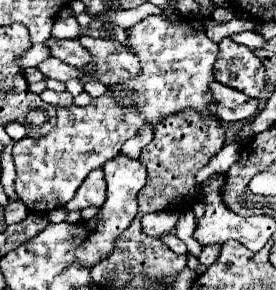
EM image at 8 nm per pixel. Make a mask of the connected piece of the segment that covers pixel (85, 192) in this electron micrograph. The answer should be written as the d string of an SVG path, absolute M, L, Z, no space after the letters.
M102 168L90 172L86 176L86 180L82 182L82 186L78 188L78 192L74 194L74 198L64 206L68 212L72 210L82 210L88 206L96 206L100 208L106 200L106 182L104 182L104 172Z

